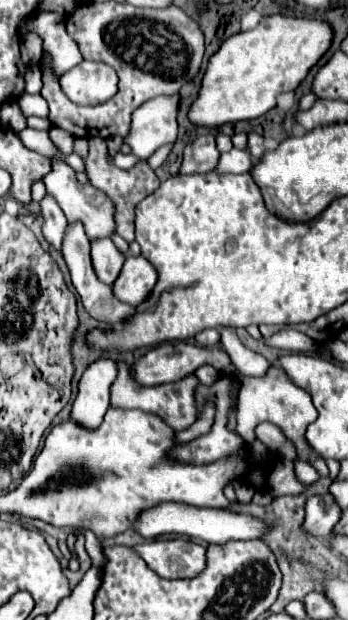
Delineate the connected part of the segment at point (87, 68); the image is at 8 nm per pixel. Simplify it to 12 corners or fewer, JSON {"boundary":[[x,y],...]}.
{"boundary":[[83,60],[59,84],[75,104],[103,104],[117,92],[107,64]]}

